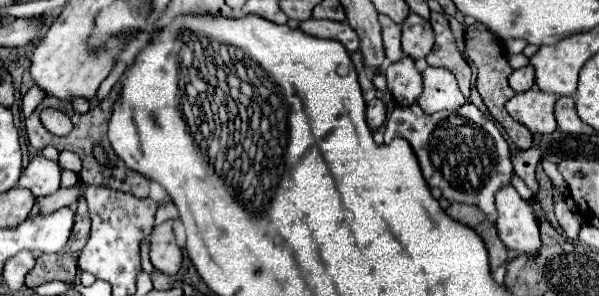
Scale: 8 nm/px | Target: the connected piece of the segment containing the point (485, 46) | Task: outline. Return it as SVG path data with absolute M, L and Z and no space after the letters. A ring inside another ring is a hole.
M475 23L475 25L471 25L471 27L467 27L467 49L465 49L465 53L467 53L467 57L475 63L475 67L477 67L477 91L479 91L479 95L483 97L483 103L487 105L487 109L489 109L489 113L495 117L495 121L497 123L501 123L503 127L505 127L505 131L507 131L507 135L511 137L511 141L519 147L519 149L529 149L531 147L531 133L529 133L529 129L527 127L521 127L521 123L517 123L507 111L505 111L505 103L515 95L515 91L507 85L507 77L511 75L511 67L509 67L509 63L505 61L505 49L501 47L501 43L497 41L497 37L495 35L491 35L489 31L487 31L487 27L483 27L481 23Z

